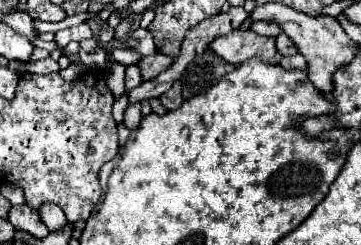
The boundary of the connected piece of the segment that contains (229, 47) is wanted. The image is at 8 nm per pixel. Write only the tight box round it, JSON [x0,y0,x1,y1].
[208,30,282,66]

